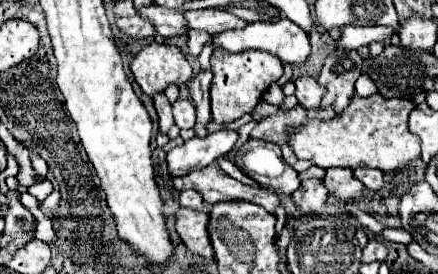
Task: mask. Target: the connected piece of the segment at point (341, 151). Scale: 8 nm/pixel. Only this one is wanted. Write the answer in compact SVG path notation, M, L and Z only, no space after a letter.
M354 95L348 109L332 121L312 121L292 131L290 145L298 159L308 159L318 167L370 167L380 171L404 169L414 159L420 159L420 141L408 131L408 115L414 109L412 99L370 95L362 99Z

